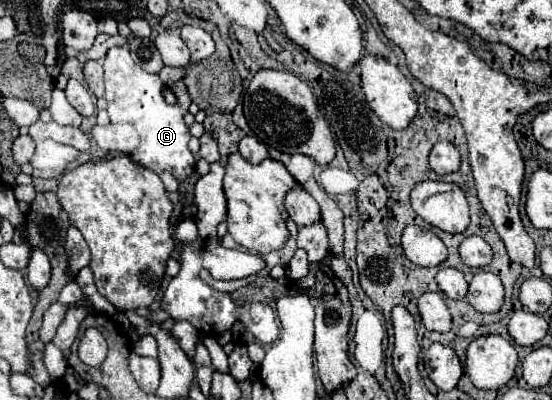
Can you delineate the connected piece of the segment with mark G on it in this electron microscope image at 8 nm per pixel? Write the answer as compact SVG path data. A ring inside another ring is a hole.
M110 48L104 58L104 82L106 82L106 100L108 100L108 114L112 122L128 122L140 134L140 148L130 154L134 162L144 168L154 170L156 174L170 172L178 182L188 178L196 164L194 156L188 150L188 142L192 138L188 126L184 124L184 114L190 106L188 90L182 82L188 68L164 68L158 74L142 72L136 62L132 62L128 48ZM162 84L170 84L176 90L178 104L168 106L160 94Z

